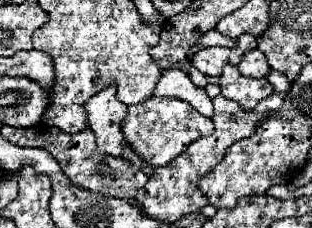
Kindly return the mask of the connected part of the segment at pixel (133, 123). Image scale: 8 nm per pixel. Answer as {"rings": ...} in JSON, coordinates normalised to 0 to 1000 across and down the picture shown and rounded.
{"rings":[[[490,425],[446,461],[413,469],[413,504],[394,531],[394,592],[426,645],[426,671],[484,732],[522,732],[574,689],[625,610],[663,601],[689,575],[683,531],[625,487],[599,443],[561,425]]]}

